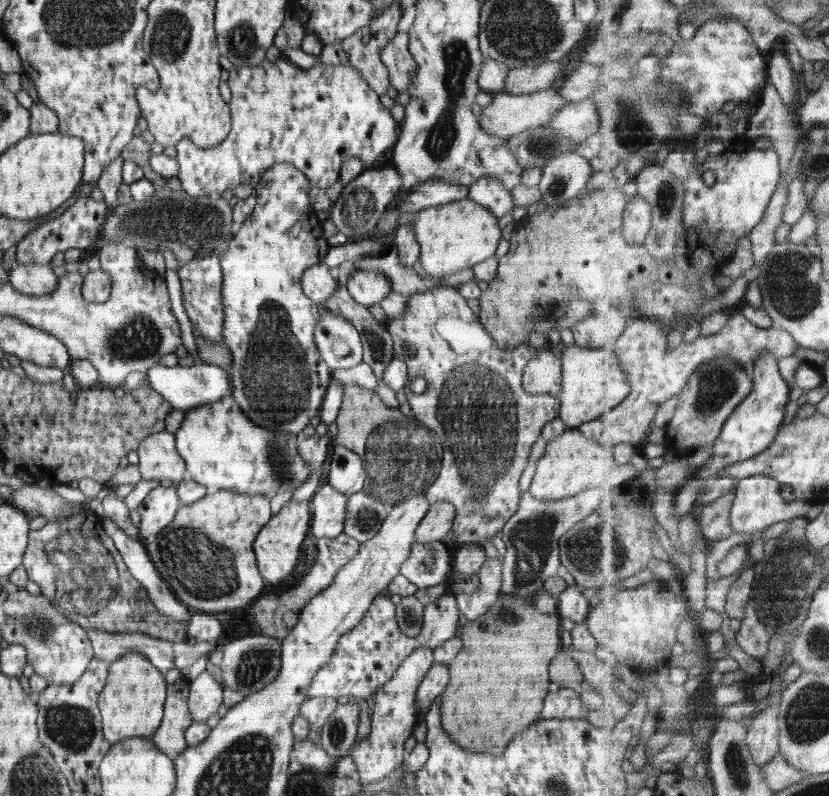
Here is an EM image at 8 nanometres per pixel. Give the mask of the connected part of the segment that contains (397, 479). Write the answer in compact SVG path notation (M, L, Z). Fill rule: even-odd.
M344 383L342 406L336 423L338 435L335 442L360 455L367 474L363 491L372 500L394 506L424 493L436 480L443 460L439 438L413 414L406 416L399 409L386 405L376 390L361 388L356 383Z

